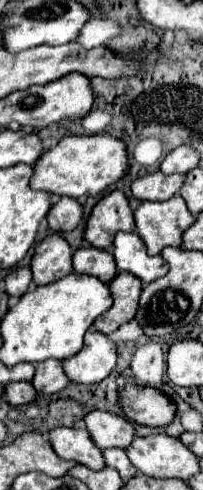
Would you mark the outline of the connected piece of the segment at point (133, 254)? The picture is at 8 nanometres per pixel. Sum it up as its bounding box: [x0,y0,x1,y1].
[111,231,169,283]

